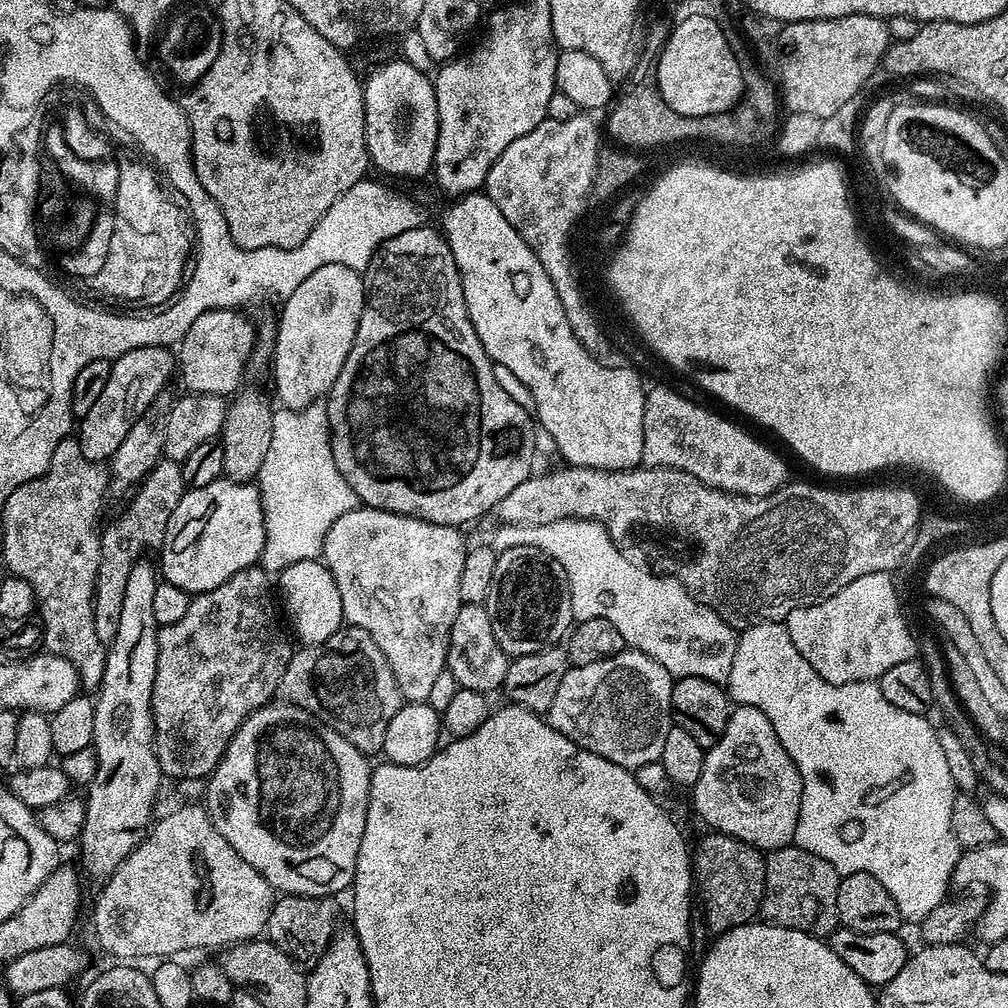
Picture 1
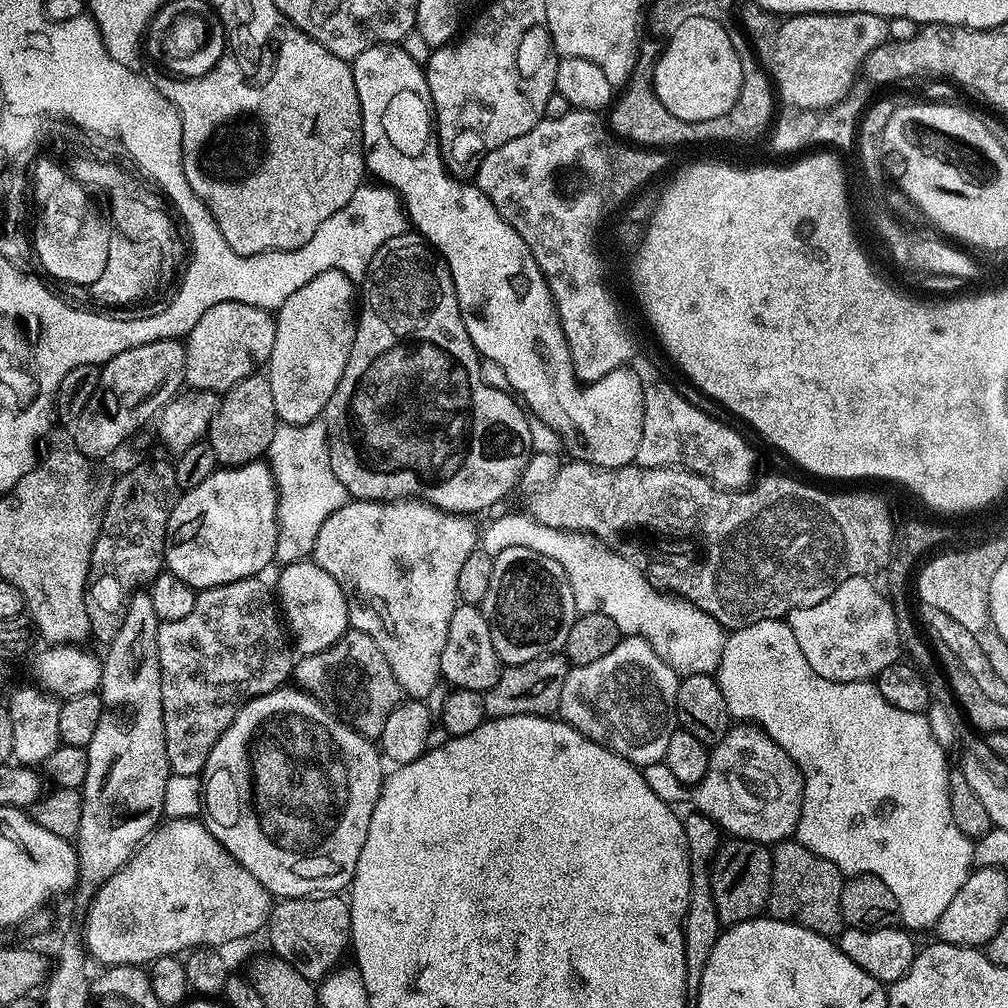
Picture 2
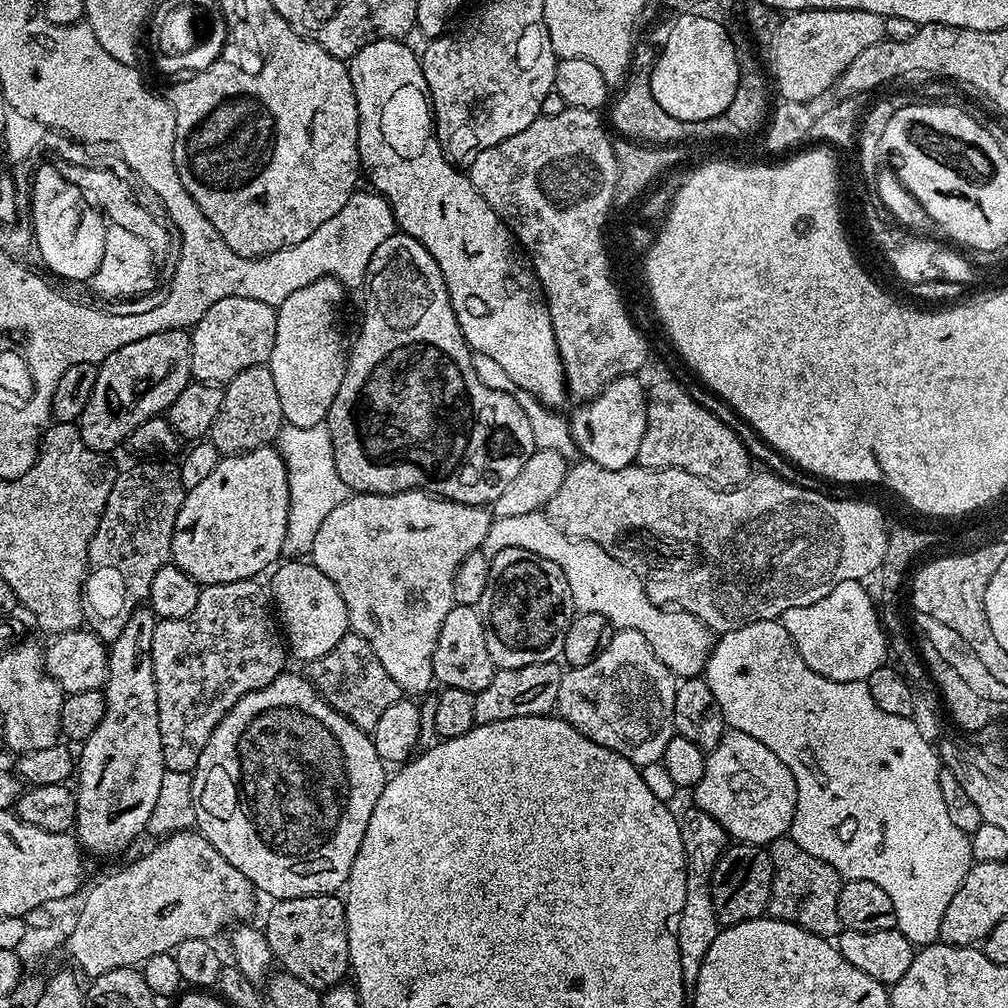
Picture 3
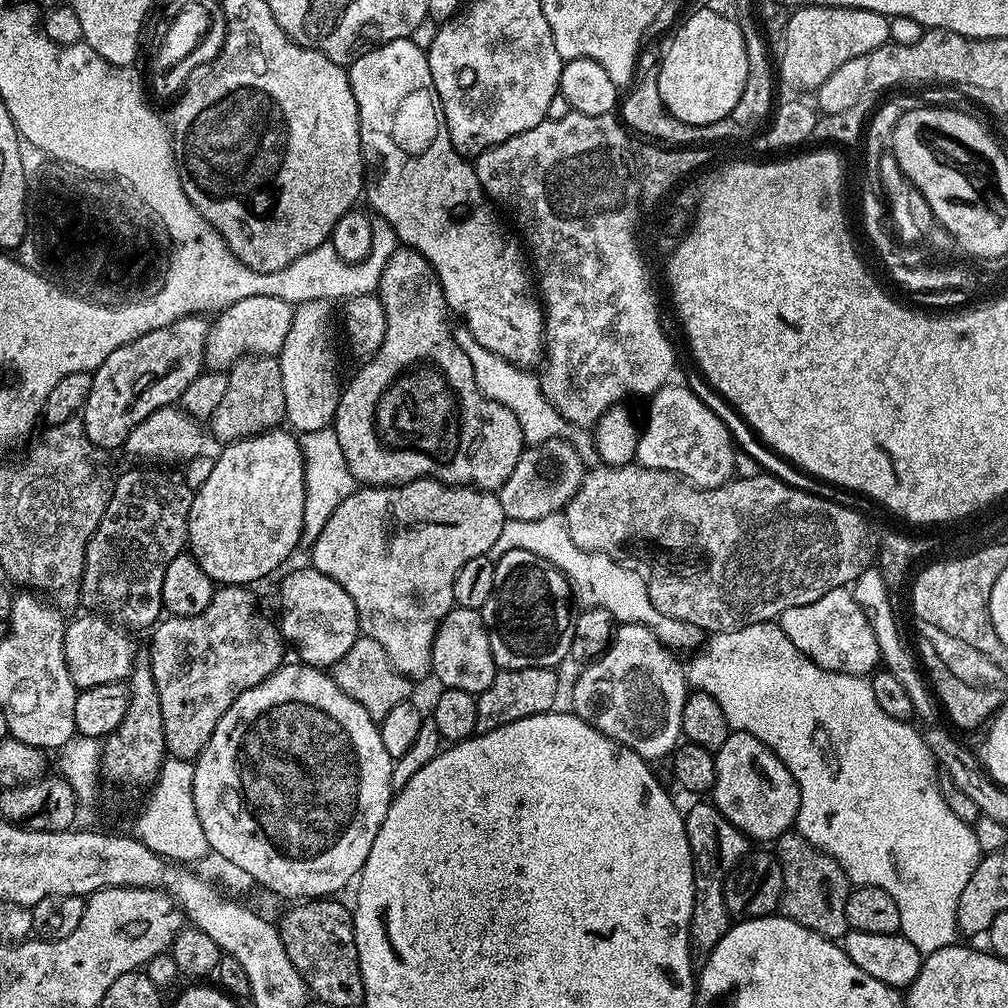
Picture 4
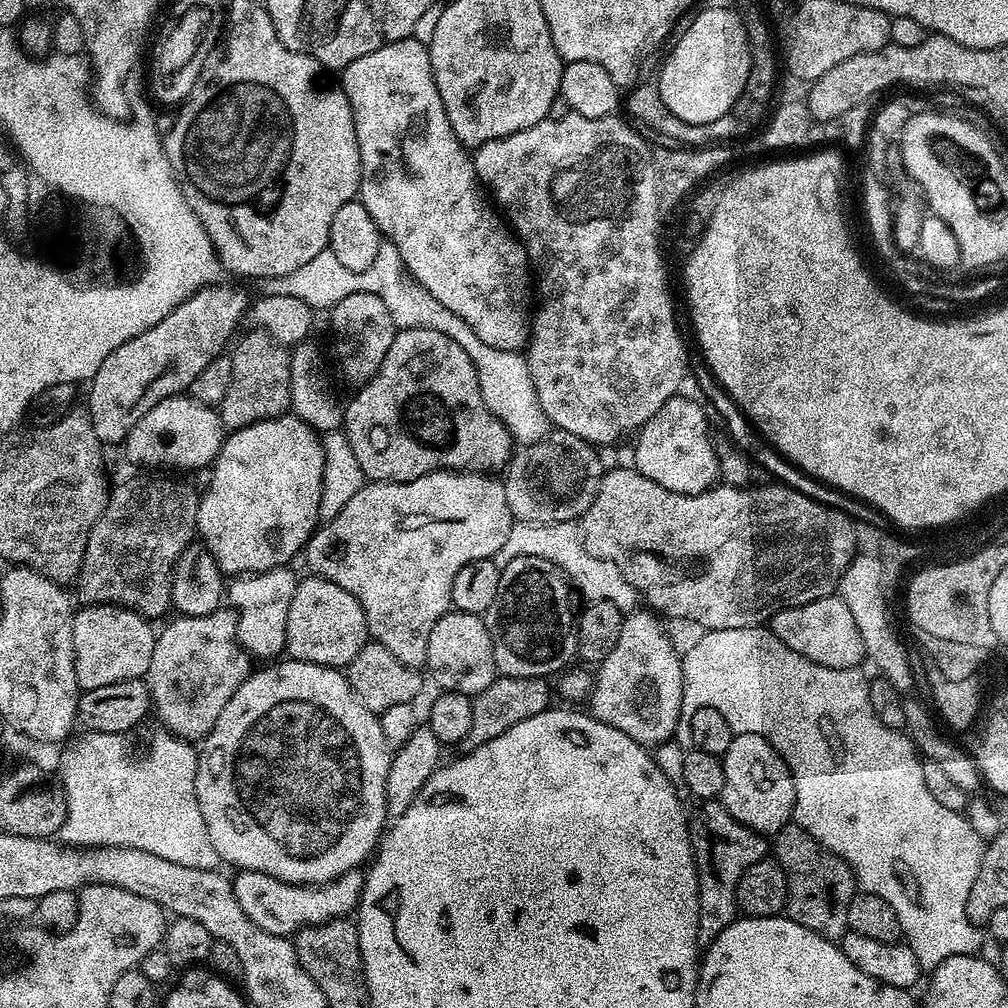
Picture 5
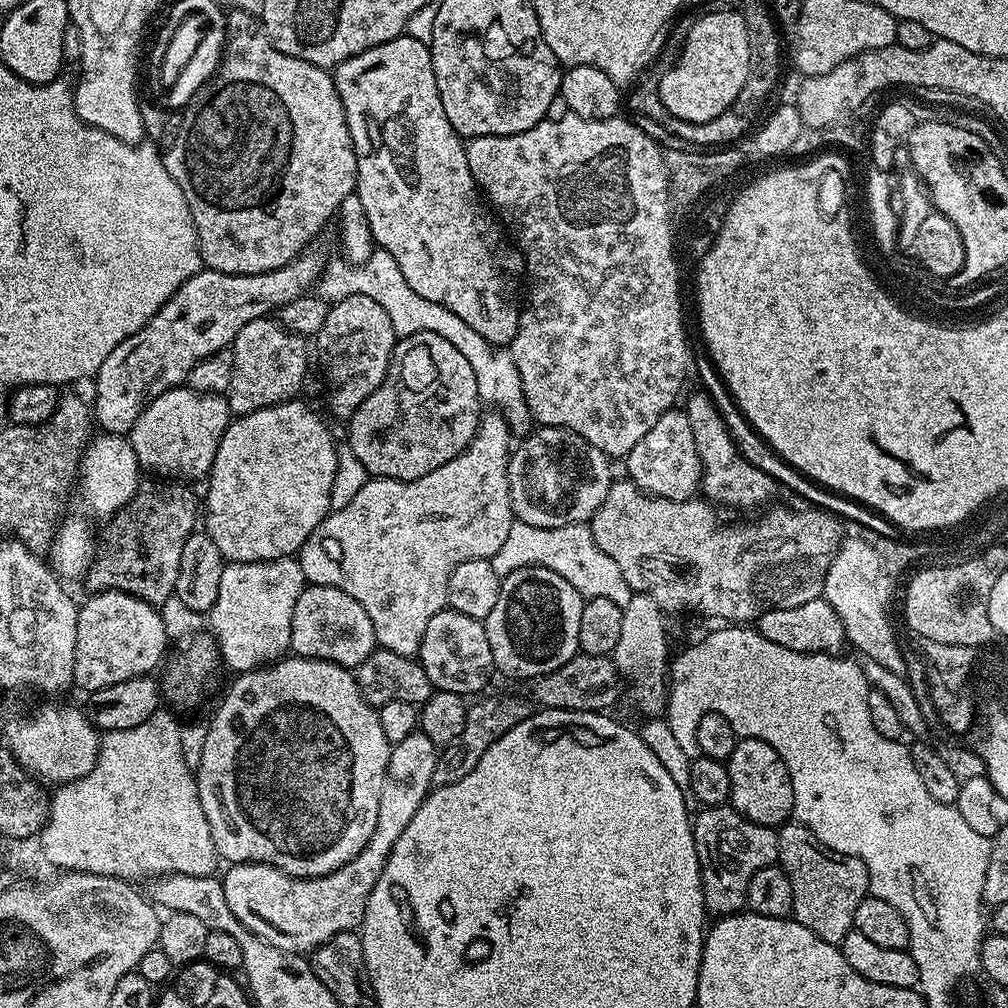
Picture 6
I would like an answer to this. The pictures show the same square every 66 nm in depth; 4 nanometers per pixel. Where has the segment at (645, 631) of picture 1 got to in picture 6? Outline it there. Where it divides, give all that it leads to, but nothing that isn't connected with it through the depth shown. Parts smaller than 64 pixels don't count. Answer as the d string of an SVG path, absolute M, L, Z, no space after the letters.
M513 522L510 534L506 534L506 542L502 542L498 554L494 554L491 561L494 570L502 578L522 566L541 564L544 568L554 570L554 574L566 578L577 594L585 598L610 598L610 602L623 606L634 595L622 578L622 570L618 570L614 558L610 558L610 554L602 554L594 542L591 527L587 523L543 529L542 526Z

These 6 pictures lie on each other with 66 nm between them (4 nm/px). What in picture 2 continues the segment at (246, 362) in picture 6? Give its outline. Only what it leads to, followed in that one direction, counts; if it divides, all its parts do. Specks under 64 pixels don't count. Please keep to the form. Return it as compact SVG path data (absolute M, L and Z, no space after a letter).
M253 374L223 393L220 409L210 422L206 439L210 446L214 446L217 465L239 468L242 464L259 461L267 453L270 442L274 442L277 427L278 419L267 375Z

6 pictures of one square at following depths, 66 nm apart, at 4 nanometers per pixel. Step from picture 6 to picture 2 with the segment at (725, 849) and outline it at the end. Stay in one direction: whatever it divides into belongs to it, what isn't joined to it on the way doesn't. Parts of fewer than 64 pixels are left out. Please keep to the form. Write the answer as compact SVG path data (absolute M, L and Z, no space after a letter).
M695 810L689 812L689 816L683 817L688 862L692 866L690 898L684 915L684 953L686 954L686 997L692 998L700 990L702 970L710 958L710 950L714 950L716 939L722 935L722 925L714 906L710 879L712 857L716 855L716 849L722 843L722 832L709 816L703 816L701 812Z

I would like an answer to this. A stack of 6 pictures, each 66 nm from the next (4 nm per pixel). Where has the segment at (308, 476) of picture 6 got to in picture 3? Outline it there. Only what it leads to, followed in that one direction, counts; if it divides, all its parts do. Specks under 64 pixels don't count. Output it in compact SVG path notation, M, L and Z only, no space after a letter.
M265 446L243 452L240 456L221 458L204 481L187 489L184 505L176 512L176 525L172 528L170 560L201 586L251 580L259 577L263 568L271 569L280 560L287 533L288 471L279 451Z

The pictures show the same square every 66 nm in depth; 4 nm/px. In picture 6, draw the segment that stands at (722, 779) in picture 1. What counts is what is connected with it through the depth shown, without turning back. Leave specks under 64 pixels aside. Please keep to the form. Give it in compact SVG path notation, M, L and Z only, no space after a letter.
M737 739L734 754L726 761L730 774L730 804L755 824L780 826L793 815L794 790L786 762L770 746L761 740Z

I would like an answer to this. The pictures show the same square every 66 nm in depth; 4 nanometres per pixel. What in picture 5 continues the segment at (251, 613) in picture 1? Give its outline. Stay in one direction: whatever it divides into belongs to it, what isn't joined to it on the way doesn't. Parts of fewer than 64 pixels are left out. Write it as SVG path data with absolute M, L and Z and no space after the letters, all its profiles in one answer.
M221 606L217 612L205 616L177 615L175 619L169 619L169 624L164 629L159 629L154 642L154 658L150 658L146 677L148 693L152 695L154 716L156 712L157 718L164 723L161 724L163 731L171 732L180 740L200 742L212 733L214 722L218 722L218 714L226 710L226 702L234 698L238 686L242 686L242 682L248 679L250 657L236 640L235 611Z

